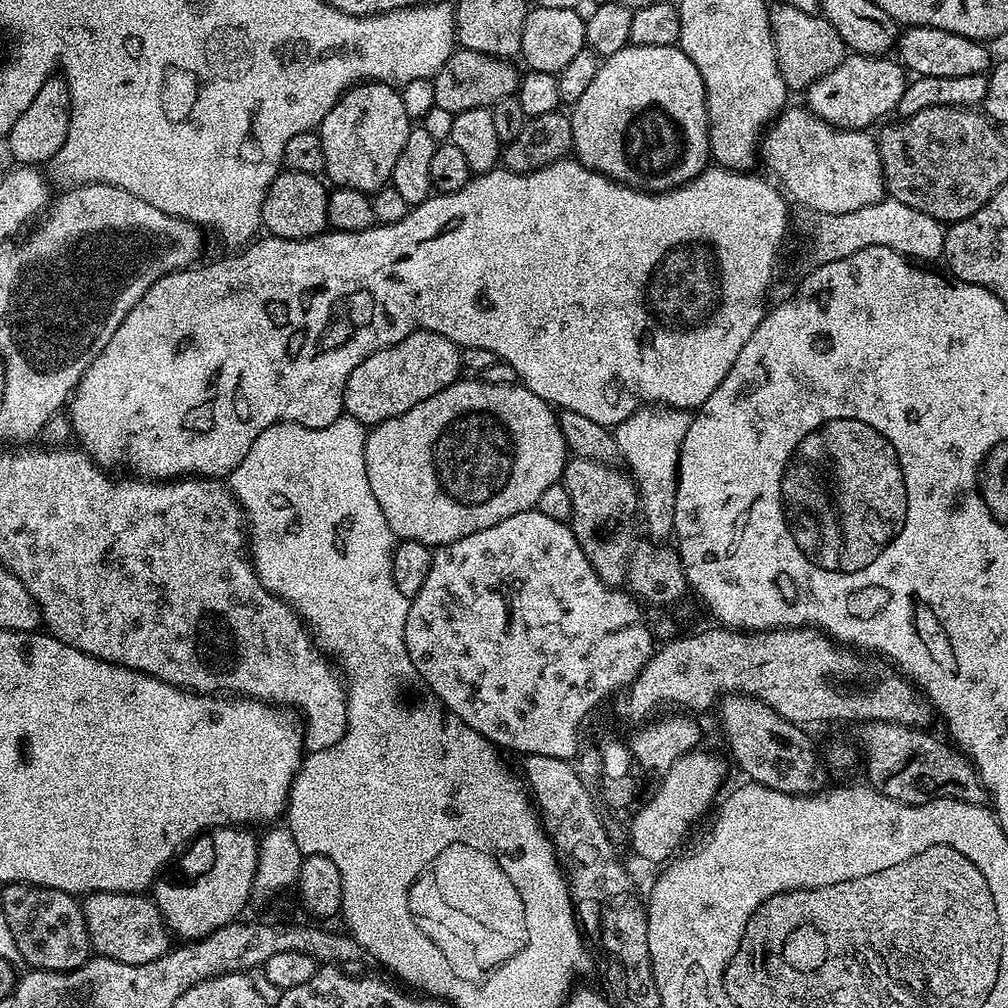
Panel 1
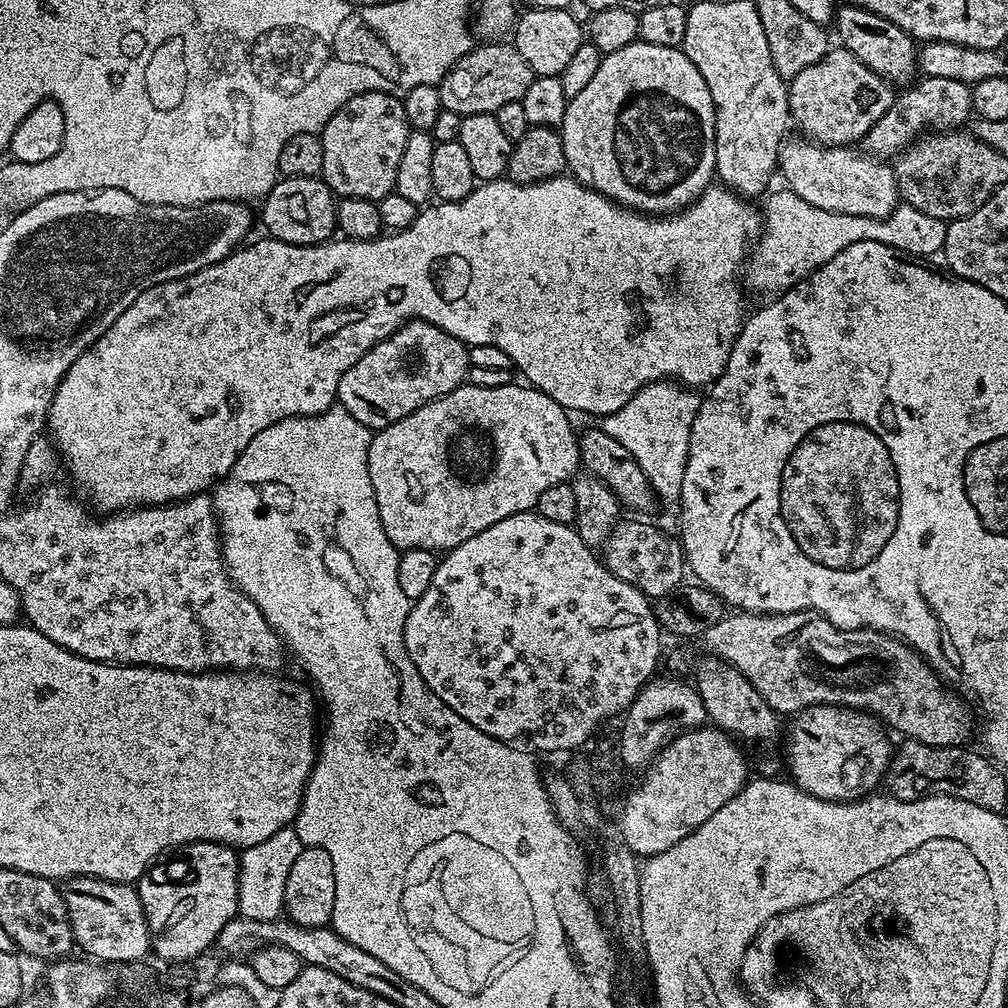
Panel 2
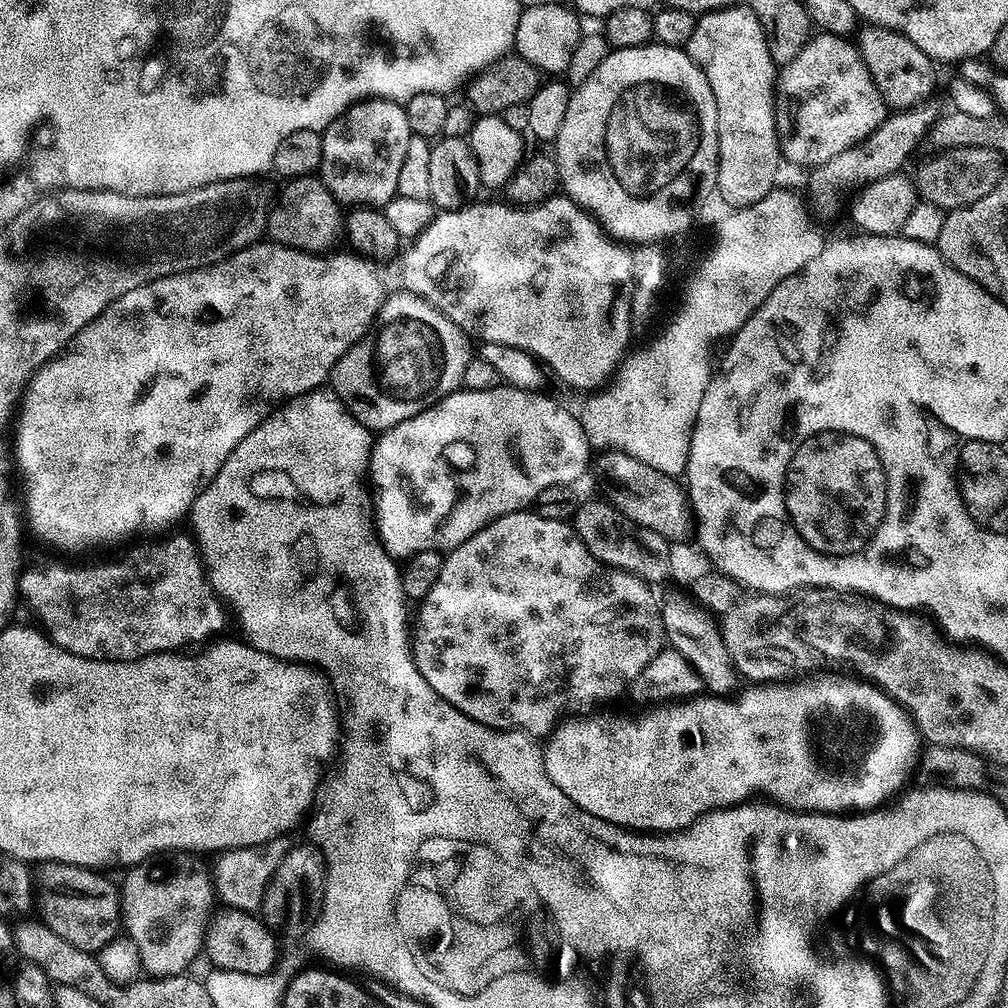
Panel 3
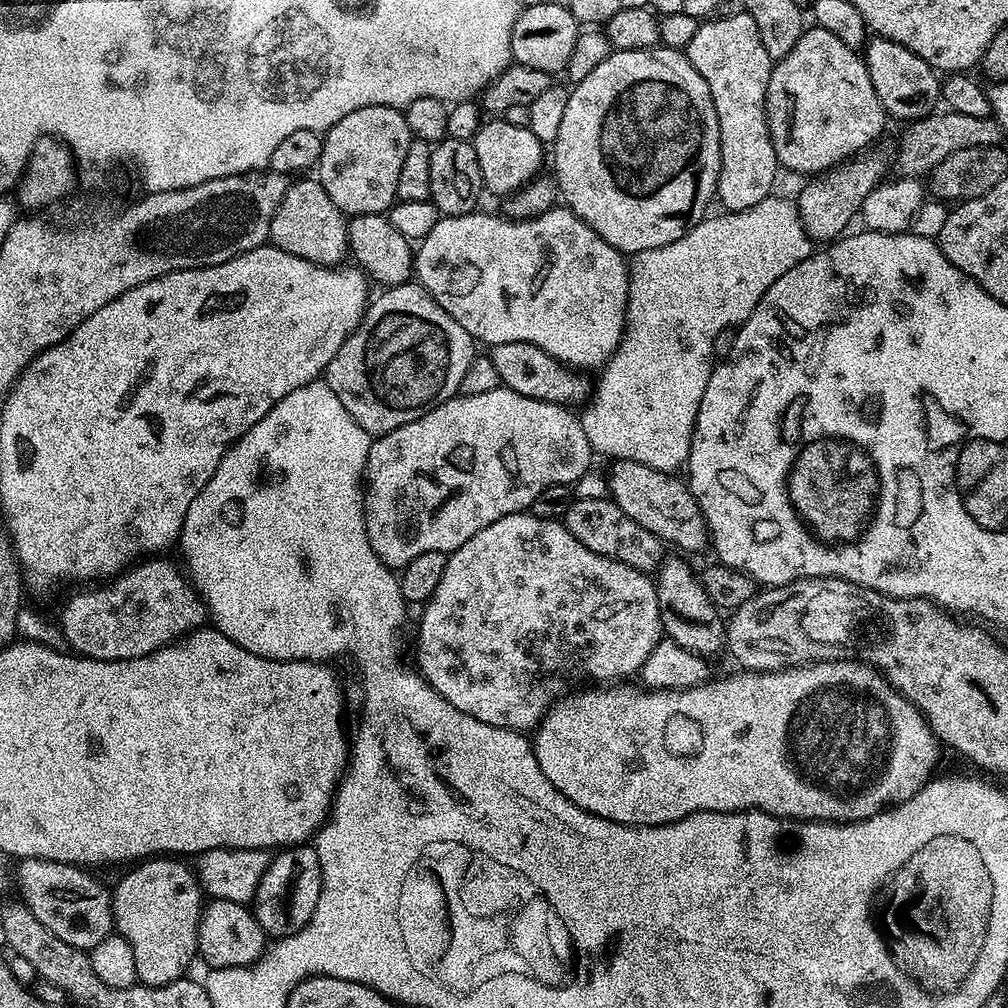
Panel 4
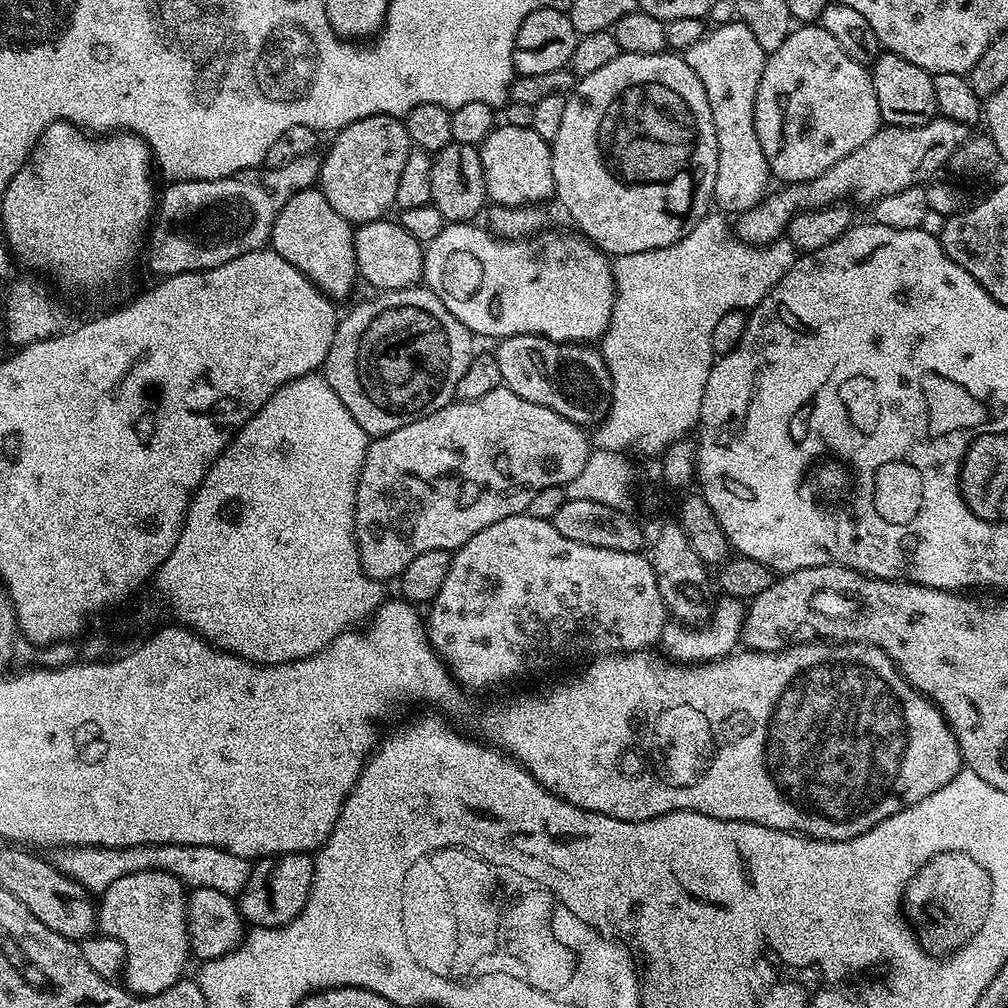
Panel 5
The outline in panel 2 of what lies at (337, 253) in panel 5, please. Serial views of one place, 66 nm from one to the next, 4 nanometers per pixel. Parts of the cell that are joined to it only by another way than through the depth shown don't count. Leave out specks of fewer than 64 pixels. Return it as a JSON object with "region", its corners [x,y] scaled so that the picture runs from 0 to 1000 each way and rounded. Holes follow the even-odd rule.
{"region":[[[283,175],[275,178],[260,199],[262,207],[256,214],[262,217],[262,226],[271,238],[289,242],[320,242],[330,237],[333,225],[334,195],[320,178],[313,175]]]}

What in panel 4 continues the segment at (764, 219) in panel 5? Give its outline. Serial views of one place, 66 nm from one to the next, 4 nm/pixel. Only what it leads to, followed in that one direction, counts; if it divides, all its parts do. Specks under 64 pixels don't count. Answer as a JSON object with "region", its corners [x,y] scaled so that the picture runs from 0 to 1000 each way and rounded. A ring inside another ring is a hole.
{"region":[[[937,109],[934,115],[922,113],[908,122],[901,140],[893,147],[889,159],[898,176],[917,177],[933,164],[936,159],[942,157],[946,149],[962,149],[963,147],[983,147],[991,144],[994,138],[992,120],[988,117],[975,115],[965,117],[959,113],[950,113],[943,109]]]}

